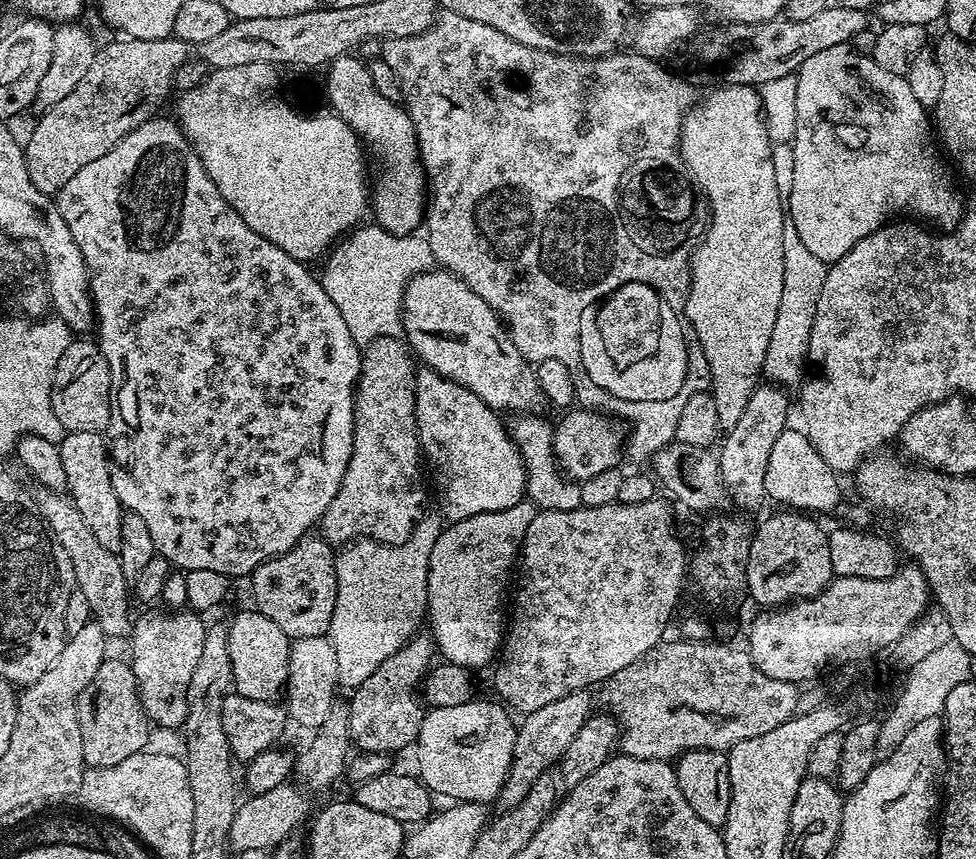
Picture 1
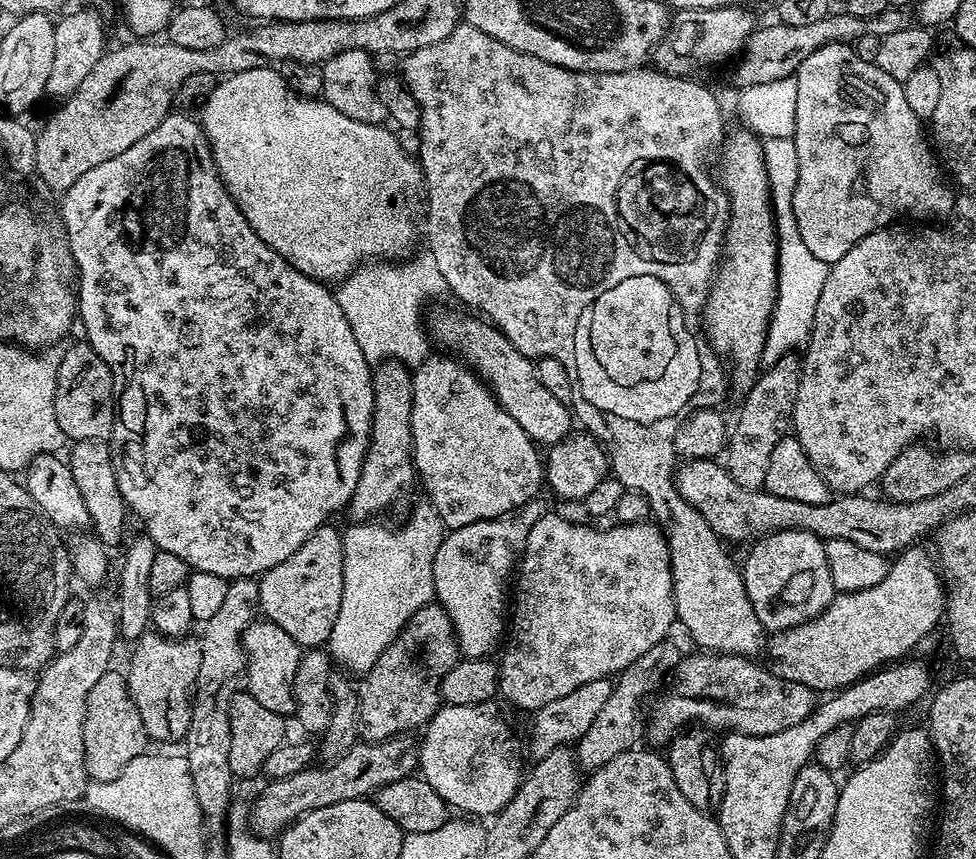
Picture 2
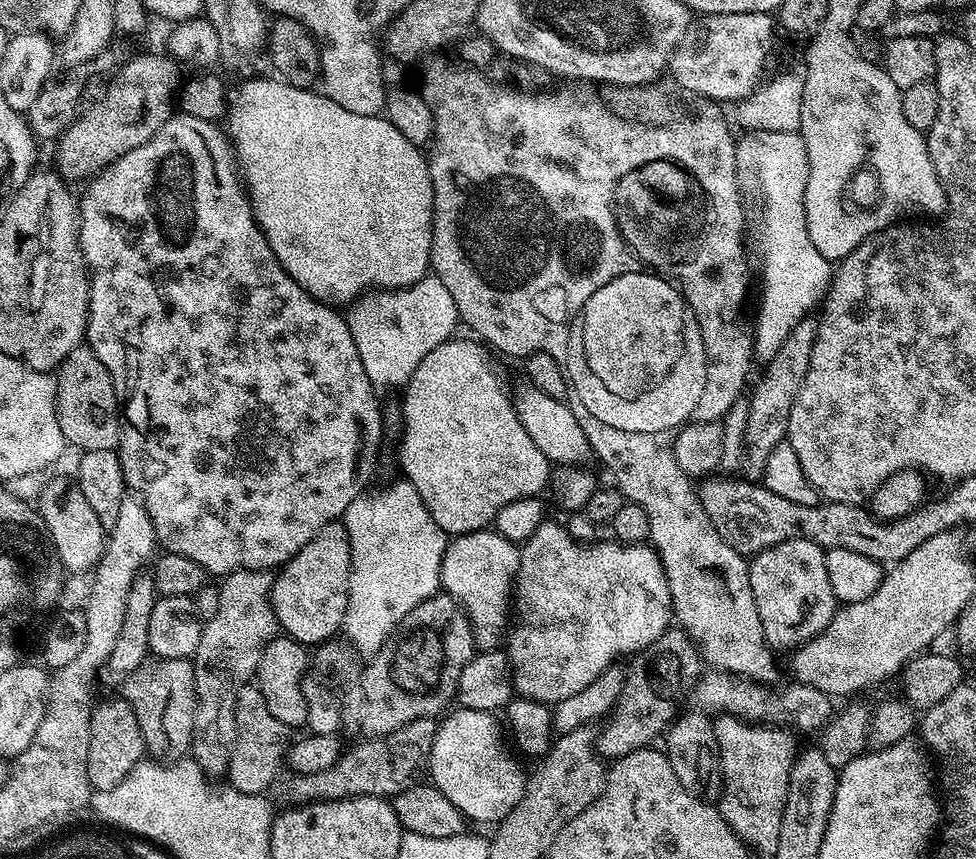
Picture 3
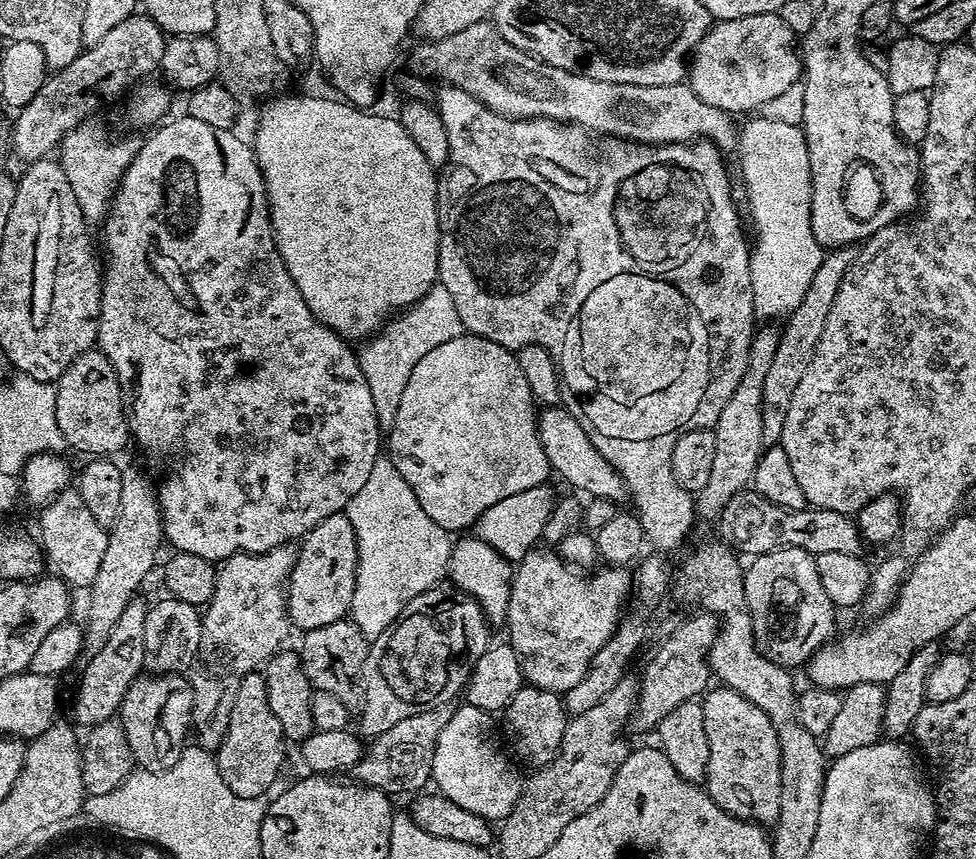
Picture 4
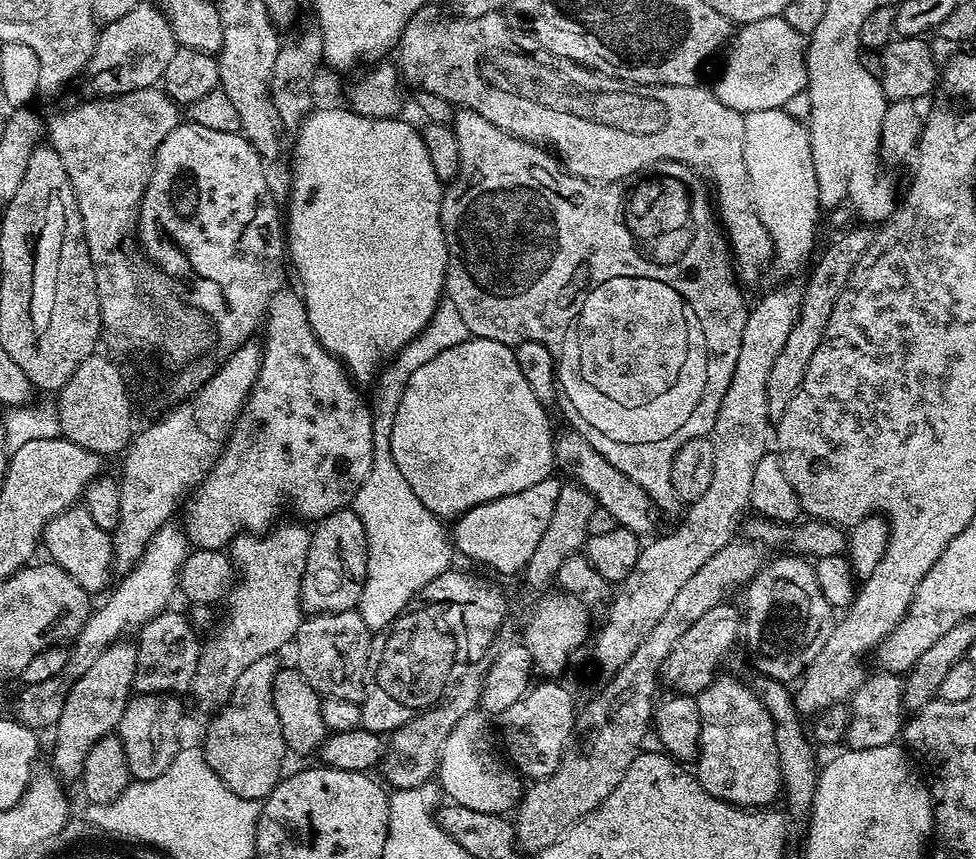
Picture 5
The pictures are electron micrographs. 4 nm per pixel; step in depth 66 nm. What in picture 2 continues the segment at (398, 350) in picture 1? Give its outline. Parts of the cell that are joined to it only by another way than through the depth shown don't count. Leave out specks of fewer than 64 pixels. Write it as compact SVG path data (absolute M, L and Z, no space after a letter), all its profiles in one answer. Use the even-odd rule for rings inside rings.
M398 360L383 361L372 373L372 432L362 462L358 484L354 486L346 512L356 522L368 522L379 512L392 508L417 483L416 465L412 463L412 372Z

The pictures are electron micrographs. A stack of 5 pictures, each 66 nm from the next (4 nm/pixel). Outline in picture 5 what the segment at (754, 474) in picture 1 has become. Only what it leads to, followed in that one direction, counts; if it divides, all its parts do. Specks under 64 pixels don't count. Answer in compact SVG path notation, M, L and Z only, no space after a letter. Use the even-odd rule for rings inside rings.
M868 226L860 227L864 228L852 228L849 232L842 233L825 250L808 278L808 288L806 284L803 289L804 297L800 303L798 322L794 322L794 330L790 330L790 338L786 338L786 346L782 346L782 354L778 354L770 370L770 378L766 382L766 406L769 417L779 418L782 414L786 414L790 398L794 398L794 394L802 386L806 366L810 366L810 358L814 358L814 350L818 350L826 334L830 314L834 314L834 302L838 302L842 290L850 282L850 274L854 274L854 266L858 266L862 254L870 250L873 229Z

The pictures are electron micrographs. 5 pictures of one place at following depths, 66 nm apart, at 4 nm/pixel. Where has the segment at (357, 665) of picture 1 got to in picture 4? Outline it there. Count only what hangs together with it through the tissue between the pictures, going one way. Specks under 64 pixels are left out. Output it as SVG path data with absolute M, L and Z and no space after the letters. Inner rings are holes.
M381 454L374 462L374 470L370 470L365 484L362 485L362 490L358 490L358 494L354 494L354 498L350 498L346 514L350 518L350 526L354 526L354 534L358 542L358 570L356 571L356 585L354 586L350 619L352 623L358 626L358 630L362 630L364 636L375 638L382 635L389 626L399 620L402 610L411 600L418 598L418 594L437 587L443 581L440 579L445 579L448 570L448 559L452 553L454 540L449 532L442 530L442 526L438 526L438 522L434 522L434 518L428 517L426 510L422 510L422 505L418 502L418 498L414 498L414 490L410 490L410 482L406 482L406 478L402 478L402 474L398 474L398 469L394 466L394 462L384 454Z

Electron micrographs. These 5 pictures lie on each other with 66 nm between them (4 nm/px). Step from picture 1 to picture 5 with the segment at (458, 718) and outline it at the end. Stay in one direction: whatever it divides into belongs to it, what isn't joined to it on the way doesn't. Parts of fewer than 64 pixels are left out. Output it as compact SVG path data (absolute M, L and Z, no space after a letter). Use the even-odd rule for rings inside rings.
M477 710L466 714L466 718L450 730L450 738L446 738L446 746L442 746L438 784L451 803L478 810L481 814L503 816L519 805L522 780L502 755L493 725L491 728L487 719L489 717L483 711Z

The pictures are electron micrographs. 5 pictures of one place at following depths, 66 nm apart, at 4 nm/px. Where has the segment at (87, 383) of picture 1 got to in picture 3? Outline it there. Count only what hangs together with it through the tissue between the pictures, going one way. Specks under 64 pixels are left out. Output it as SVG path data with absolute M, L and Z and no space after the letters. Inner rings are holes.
M81 346L70 350L66 358L55 373L56 377L56 413L58 414L58 426L62 426L62 434L69 445L72 444L79 450L113 450L120 442L121 418L118 411L118 401L114 382L110 378L110 370L98 362L98 358L87 346Z

